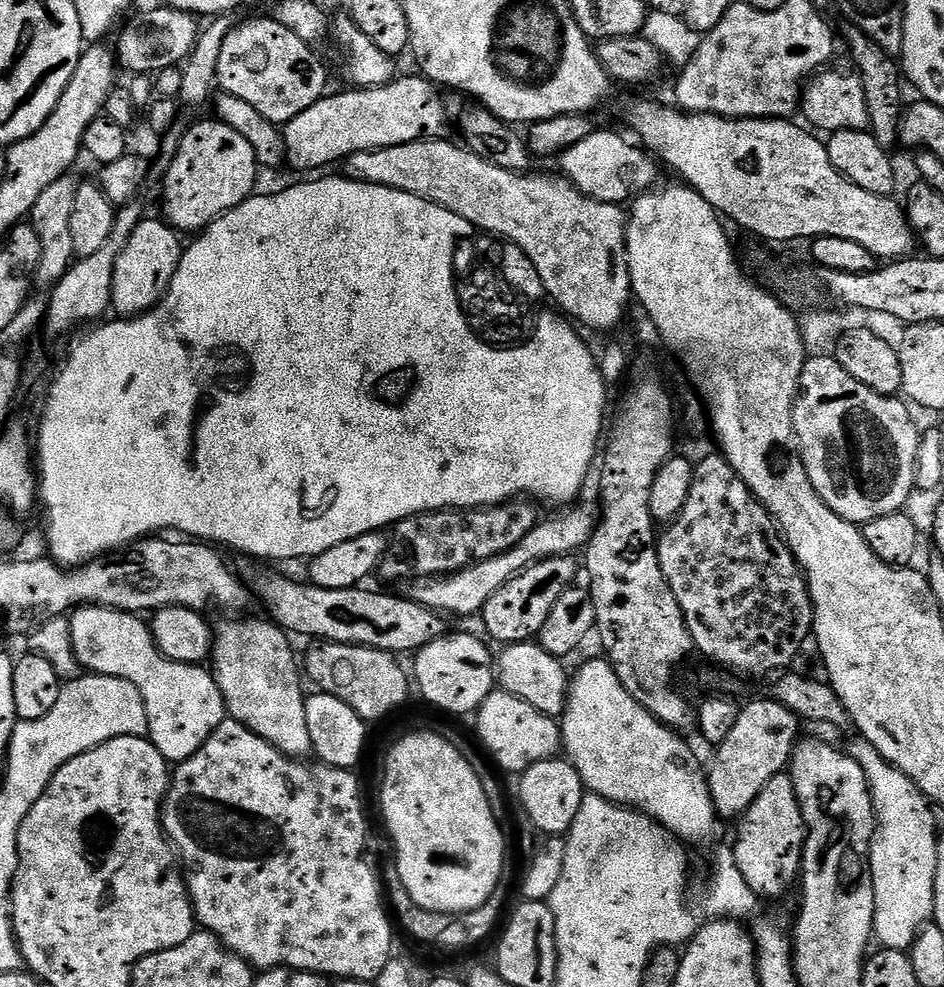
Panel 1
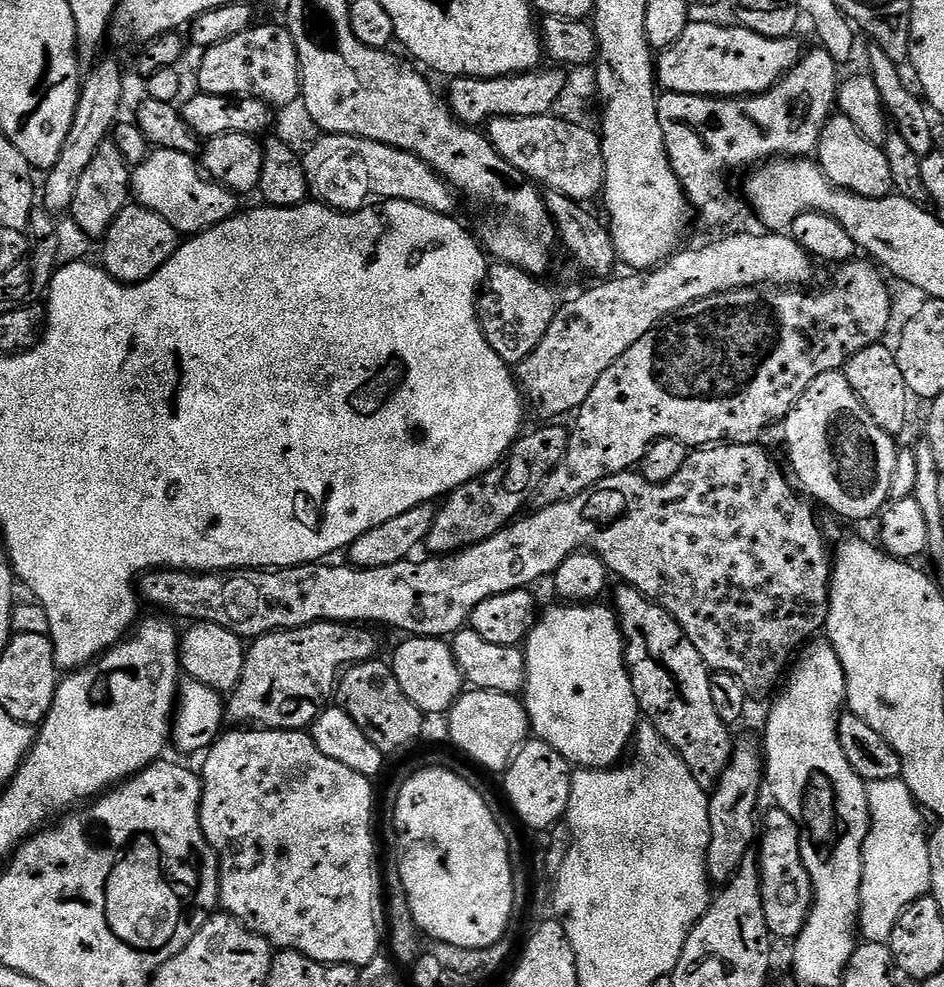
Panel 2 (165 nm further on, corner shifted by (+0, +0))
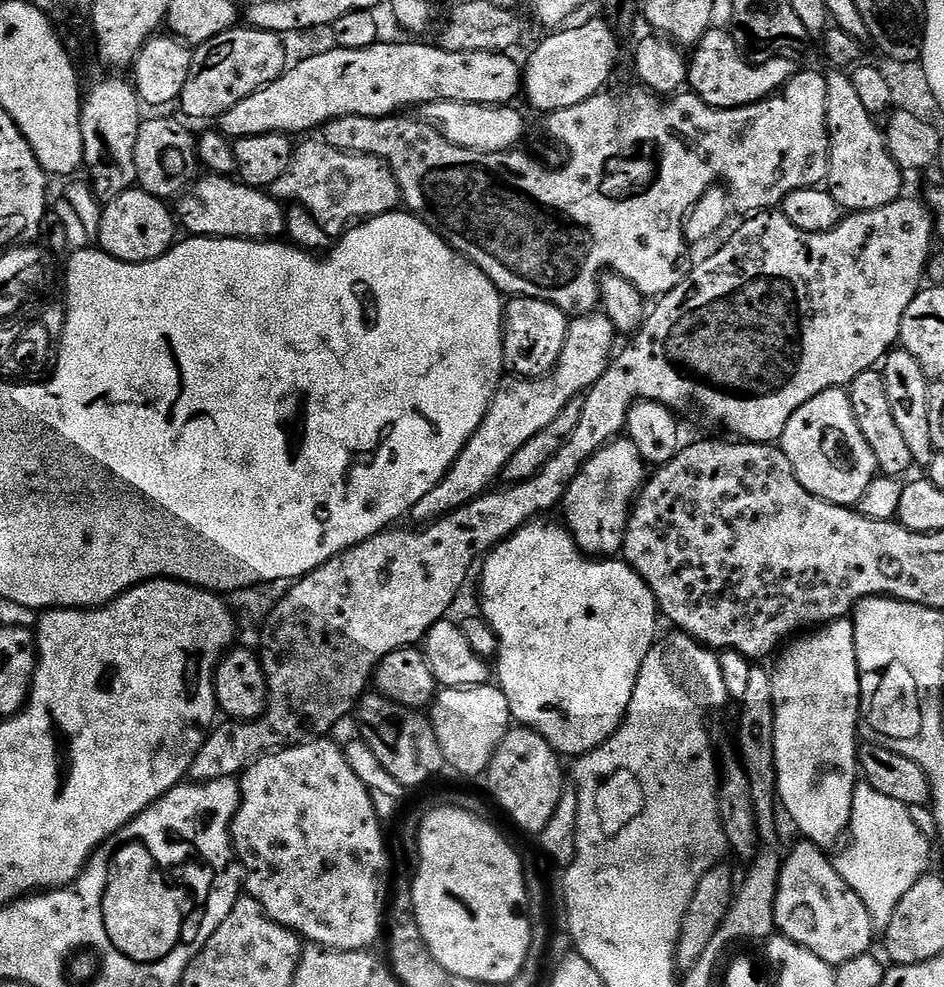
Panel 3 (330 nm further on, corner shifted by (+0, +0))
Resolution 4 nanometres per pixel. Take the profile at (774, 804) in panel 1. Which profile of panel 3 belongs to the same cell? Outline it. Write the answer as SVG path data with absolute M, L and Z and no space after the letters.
M801 839L789 850L788 856L783 857L780 865L780 881L778 882L778 894L776 895L776 926L779 935L798 942L810 954L818 954L822 962L830 965L838 965L842 962L850 962L850 958L858 958L862 954L872 952L872 919L858 894L842 878L839 867L828 861L829 853L811 840Z

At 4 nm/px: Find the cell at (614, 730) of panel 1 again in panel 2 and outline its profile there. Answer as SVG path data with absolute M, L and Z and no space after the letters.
M604 602L565 603L560 607L564 608L552 608L537 619L528 633L524 648L526 682L522 699L528 711L531 731L535 739L558 750L558 754L562 754L562 758L577 769L617 767L633 743L642 716L640 703L634 698L628 664L624 660L624 636L620 633L620 621L615 611L609 605L607 608Z

